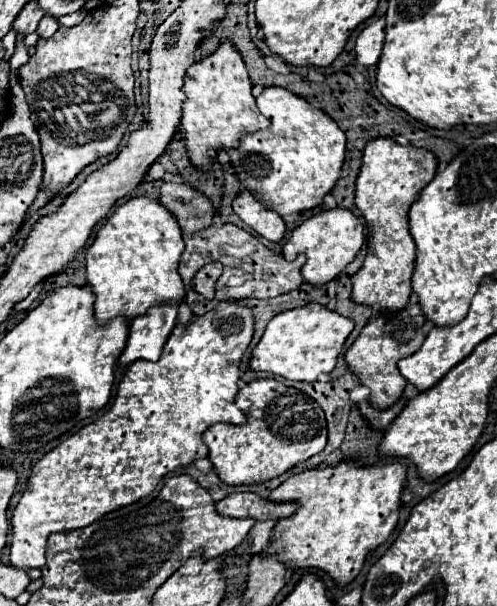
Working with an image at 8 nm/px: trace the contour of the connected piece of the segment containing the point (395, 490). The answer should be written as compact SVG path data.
M341 461L335 467L315 467L305 473L289 477L275 491L271 491L269 499L273 503L295 501L299 507L291 519L279 521L269 537L269 545L263 555L277 557L283 565L291 569L307 569L315 567L333 577L337 587L349 585L361 571L365 557L369 551L377 549L381 543L389 539L393 529L397 527L399 509L401 509L401 491L405 485L405 467L399 463L391 463L385 467L357 467L355 461Z

